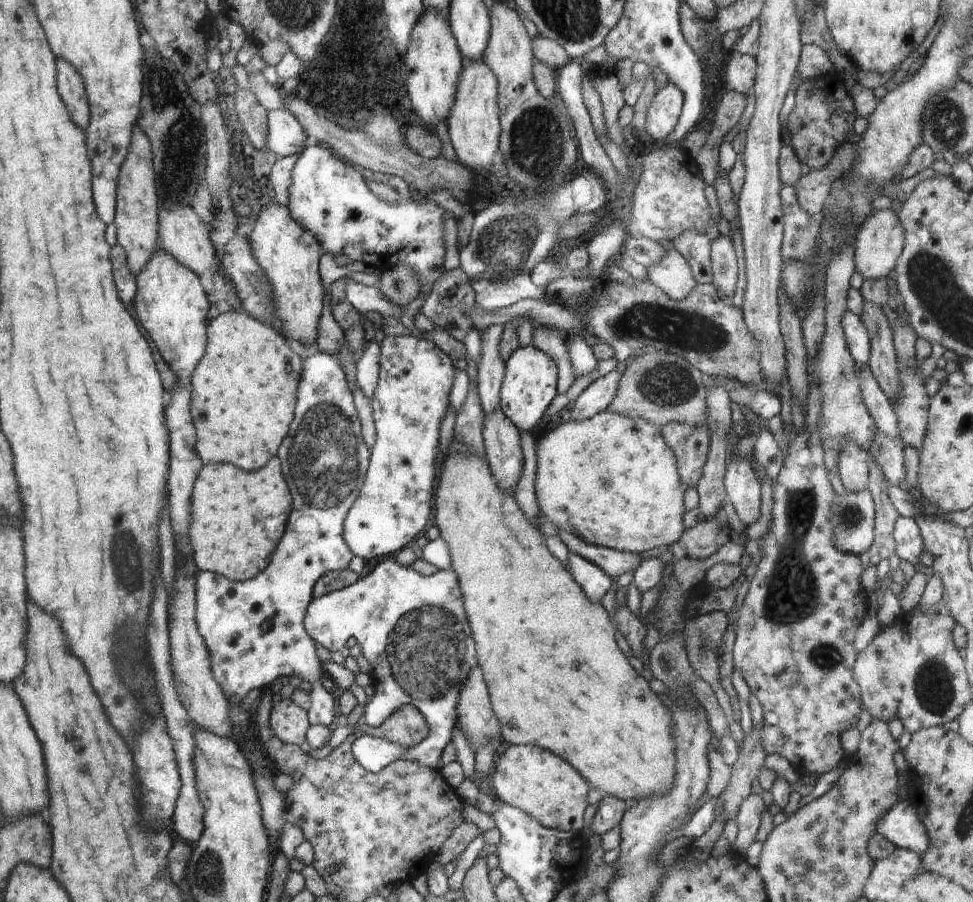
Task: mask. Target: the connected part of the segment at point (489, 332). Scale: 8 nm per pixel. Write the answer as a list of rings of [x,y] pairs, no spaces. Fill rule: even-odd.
[[[490,325],[481,332],[481,353],[478,362],[477,391],[485,414],[498,410],[501,386],[505,380],[505,360],[501,358],[500,344],[504,325]]]

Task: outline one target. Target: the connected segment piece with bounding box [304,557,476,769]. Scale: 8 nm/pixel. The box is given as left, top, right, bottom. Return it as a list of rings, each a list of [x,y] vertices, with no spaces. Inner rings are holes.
[[[394,557],[386,558],[354,584],[310,601],[305,614],[305,629],[327,652],[340,650],[344,640],[353,636],[362,648],[362,655],[372,666],[370,671],[375,693],[365,704],[361,722],[368,726],[380,726],[396,709],[412,704],[422,713],[429,725],[428,736],[420,745],[404,748],[382,737],[360,736],[353,742],[353,754],[367,769],[379,769],[392,761],[416,761],[422,766],[441,768],[440,757],[448,742],[453,740],[457,726],[457,704],[459,692],[466,682],[468,673],[476,667],[474,640],[466,620],[464,595],[456,572],[438,571],[426,576],[416,572],[410,565],[399,565]]]

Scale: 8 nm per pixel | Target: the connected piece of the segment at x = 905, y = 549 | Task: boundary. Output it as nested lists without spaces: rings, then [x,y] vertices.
[[[899,516],[893,530],[893,537],[898,558],[908,560],[914,566],[920,563],[924,548],[923,538],[919,526],[913,518]]]

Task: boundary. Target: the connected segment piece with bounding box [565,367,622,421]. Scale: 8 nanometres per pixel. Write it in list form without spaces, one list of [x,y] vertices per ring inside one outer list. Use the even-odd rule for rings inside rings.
[[[622,367],[614,369],[593,381],[574,401],[573,408],[568,409],[565,417],[572,421],[581,421],[606,411],[609,402],[614,398]]]

